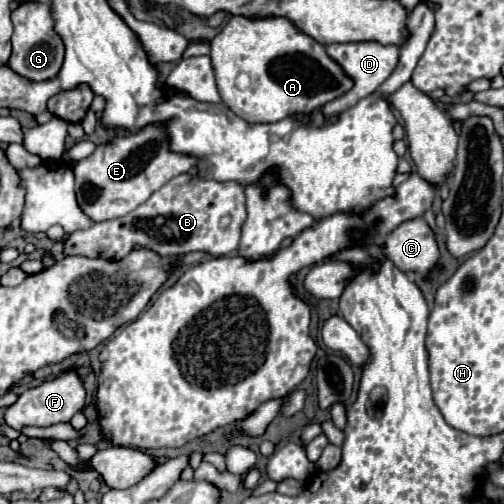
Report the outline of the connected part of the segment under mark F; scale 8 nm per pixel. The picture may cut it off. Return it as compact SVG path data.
M70 371L62 375L62 381L50 379L38 387L24 391L18 397L18 403L8 407L8 425L14 429L22 429L22 427L50 427L56 423L68 423L72 415L82 411L84 403L86 403L86 389L82 377L76 371Z

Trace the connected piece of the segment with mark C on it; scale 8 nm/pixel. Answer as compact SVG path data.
M422 217L404 221L398 229L394 229L394 233L388 233L380 251L400 271L420 273L430 271L440 255L434 233Z

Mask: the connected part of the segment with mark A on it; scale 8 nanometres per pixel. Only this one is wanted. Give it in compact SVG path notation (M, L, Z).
M230 17L224 29L210 41L210 57L222 101L250 123L274 123L290 113L310 113L352 87L352 81L342 73L340 65L326 55L324 45L302 33L292 21L286 21L286 17Z

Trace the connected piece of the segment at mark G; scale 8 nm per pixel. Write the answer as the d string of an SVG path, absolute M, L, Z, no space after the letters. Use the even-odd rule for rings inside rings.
M22 1L12 11L14 35L12 35L12 55L6 63L14 73L26 77L28 81L50 81L54 79L64 61L64 43L54 31L54 17L50 3L36 3L36 1Z

